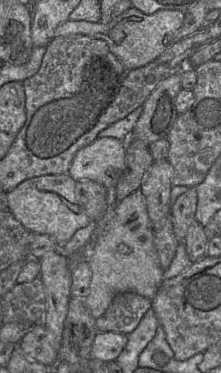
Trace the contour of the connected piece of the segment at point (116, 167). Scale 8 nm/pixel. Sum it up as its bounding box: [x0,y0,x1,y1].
[68,138,127,208]

